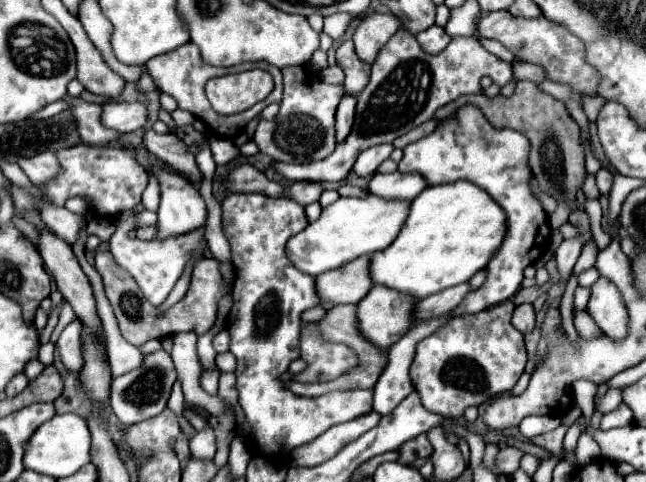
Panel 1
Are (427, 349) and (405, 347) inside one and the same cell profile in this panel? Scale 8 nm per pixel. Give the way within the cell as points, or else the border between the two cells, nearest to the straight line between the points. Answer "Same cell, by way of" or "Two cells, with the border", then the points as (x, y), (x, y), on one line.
Two cells, with the border (414, 390), (412, 379), (410, 378), (410, 368), (415, 358), (416, 346), (425, 337), (432, 335), (442, 324), (445, 324), (448, 318)

